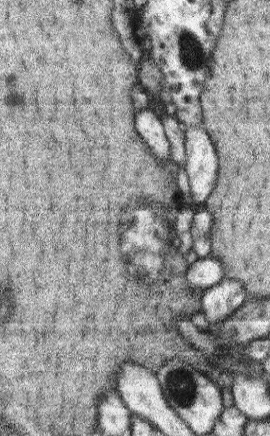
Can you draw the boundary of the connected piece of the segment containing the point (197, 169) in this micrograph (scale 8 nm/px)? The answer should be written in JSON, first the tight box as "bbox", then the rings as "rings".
{"bbox":[186,125,221,203],"rings":[[[193,125],[187,129],[189,159],[186,169],[190,175],[194,200],[207,203],[219,182],[221,156],[209,130]]]}

